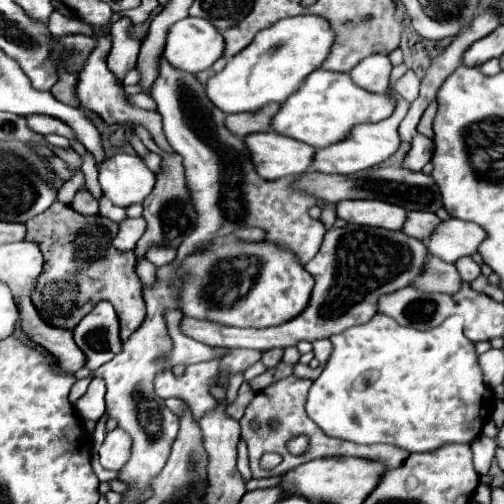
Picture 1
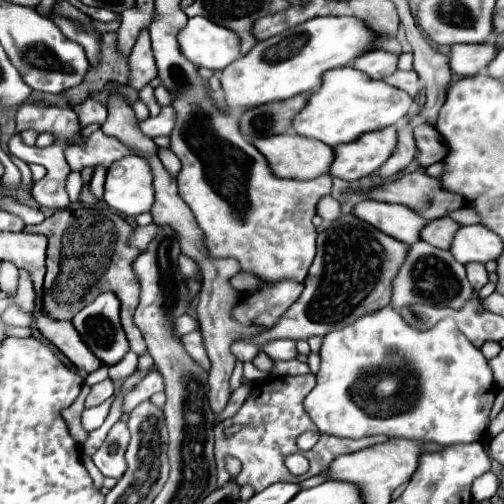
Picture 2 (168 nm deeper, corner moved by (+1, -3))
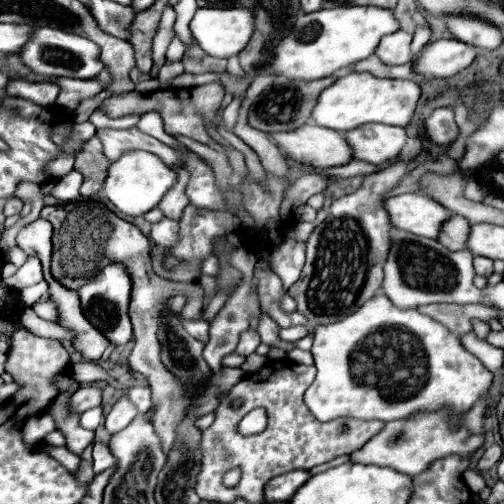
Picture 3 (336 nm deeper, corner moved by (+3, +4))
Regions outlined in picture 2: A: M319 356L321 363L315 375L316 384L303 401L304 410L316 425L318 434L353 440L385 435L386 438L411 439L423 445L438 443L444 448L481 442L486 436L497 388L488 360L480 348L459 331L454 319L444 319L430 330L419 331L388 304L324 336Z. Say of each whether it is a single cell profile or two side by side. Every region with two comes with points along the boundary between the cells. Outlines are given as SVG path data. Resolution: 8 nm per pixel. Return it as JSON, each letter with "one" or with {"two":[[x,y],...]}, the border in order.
{"A":"one"}

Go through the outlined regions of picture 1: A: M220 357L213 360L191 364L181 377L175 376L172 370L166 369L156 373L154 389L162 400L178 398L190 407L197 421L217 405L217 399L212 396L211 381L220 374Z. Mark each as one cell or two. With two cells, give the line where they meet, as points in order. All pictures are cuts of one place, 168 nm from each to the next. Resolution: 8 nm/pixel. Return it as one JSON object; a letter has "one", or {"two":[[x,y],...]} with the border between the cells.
{"A":"one"}

